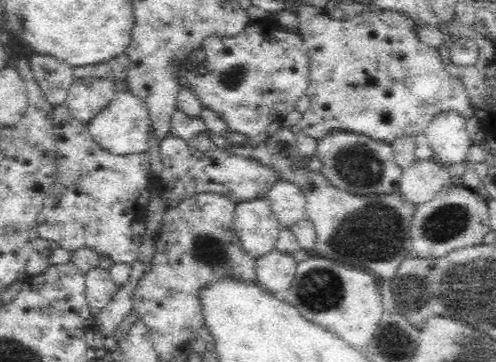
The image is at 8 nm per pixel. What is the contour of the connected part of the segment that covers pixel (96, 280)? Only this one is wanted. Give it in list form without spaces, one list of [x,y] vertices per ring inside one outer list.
[[[94,266],[92,270],[85,274],[85,296],[92,320],[95,320],[96,316],[118,296],[118,292],[122,292],[122,288],[124,288],[123,284],[117,282],[113,274],[102,266]]]

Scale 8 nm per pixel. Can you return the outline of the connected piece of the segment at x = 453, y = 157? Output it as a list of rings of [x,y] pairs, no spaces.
[[[457,112],[438,114],[432,122],[428,122],[420,134],[427,140],[431,148],[431,160],[448,167],[466,160],[471,142],[465,129],[465,120]]]

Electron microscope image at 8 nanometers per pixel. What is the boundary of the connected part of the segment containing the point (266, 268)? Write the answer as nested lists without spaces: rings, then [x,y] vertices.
[[[272,249],[262,259],[256,260],[255,276],[275,293],[284,292],[294,283],[298,264],[292,253]]]

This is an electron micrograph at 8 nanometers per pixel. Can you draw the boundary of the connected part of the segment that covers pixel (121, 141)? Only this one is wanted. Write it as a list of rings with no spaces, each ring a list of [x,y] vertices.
[[[118,91],[112,101],[106,105],[96,118],[88,124],[92,135],[110,151],[116,154],[132,154],[146,152],[150,148],[151,124],[143,100],[127,91]]]

